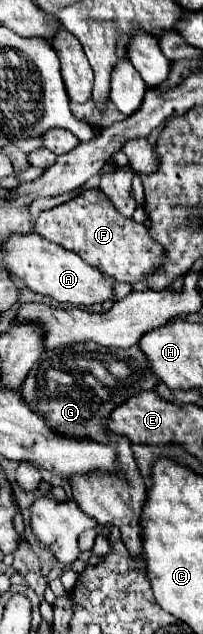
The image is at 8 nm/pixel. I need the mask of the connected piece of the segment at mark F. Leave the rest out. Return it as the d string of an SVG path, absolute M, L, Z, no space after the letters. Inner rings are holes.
M85 189L71 201L39 213L33 231L43 239L77 253L87 265L99 269L115 281L137 283L143 275L153 271L153 267L159 267L163 257L161 245L149 237L145 225L119 215L101 189Z

